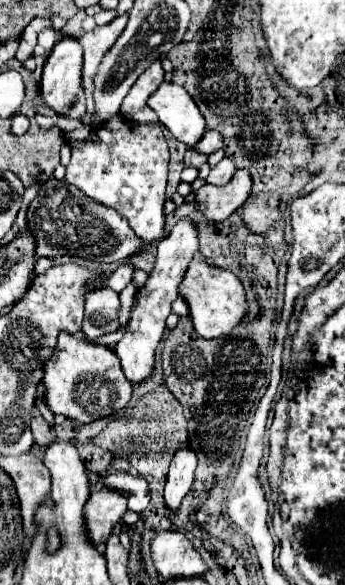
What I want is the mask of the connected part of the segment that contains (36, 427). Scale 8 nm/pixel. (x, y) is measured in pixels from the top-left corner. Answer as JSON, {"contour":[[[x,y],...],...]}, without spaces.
{"contour":[[[35,408],[33,418],[31,418],[31,432],[33,432],[35,444],[37,444],[39,448],[43,448],[43,450],[53,442],[53,432],[51,432],[49,424],[45,422],[45,418],[39,414],[37,408]]]}

